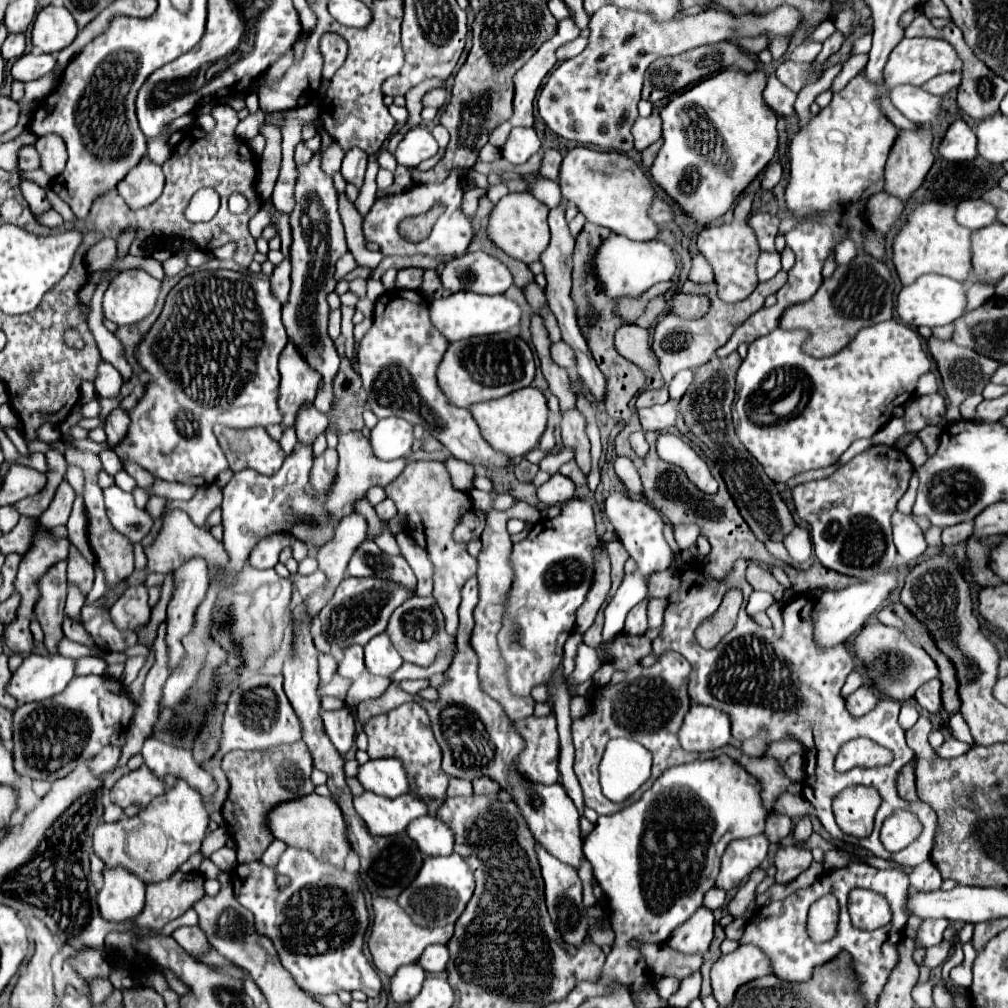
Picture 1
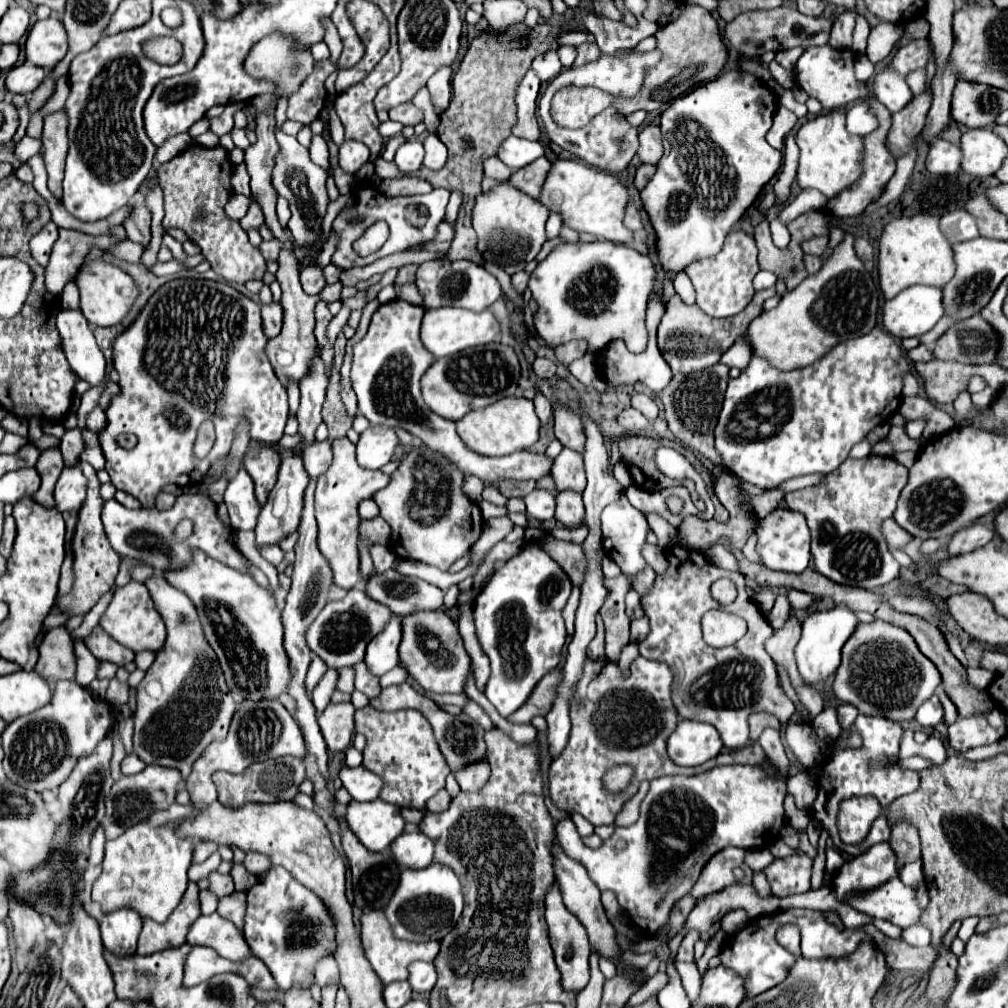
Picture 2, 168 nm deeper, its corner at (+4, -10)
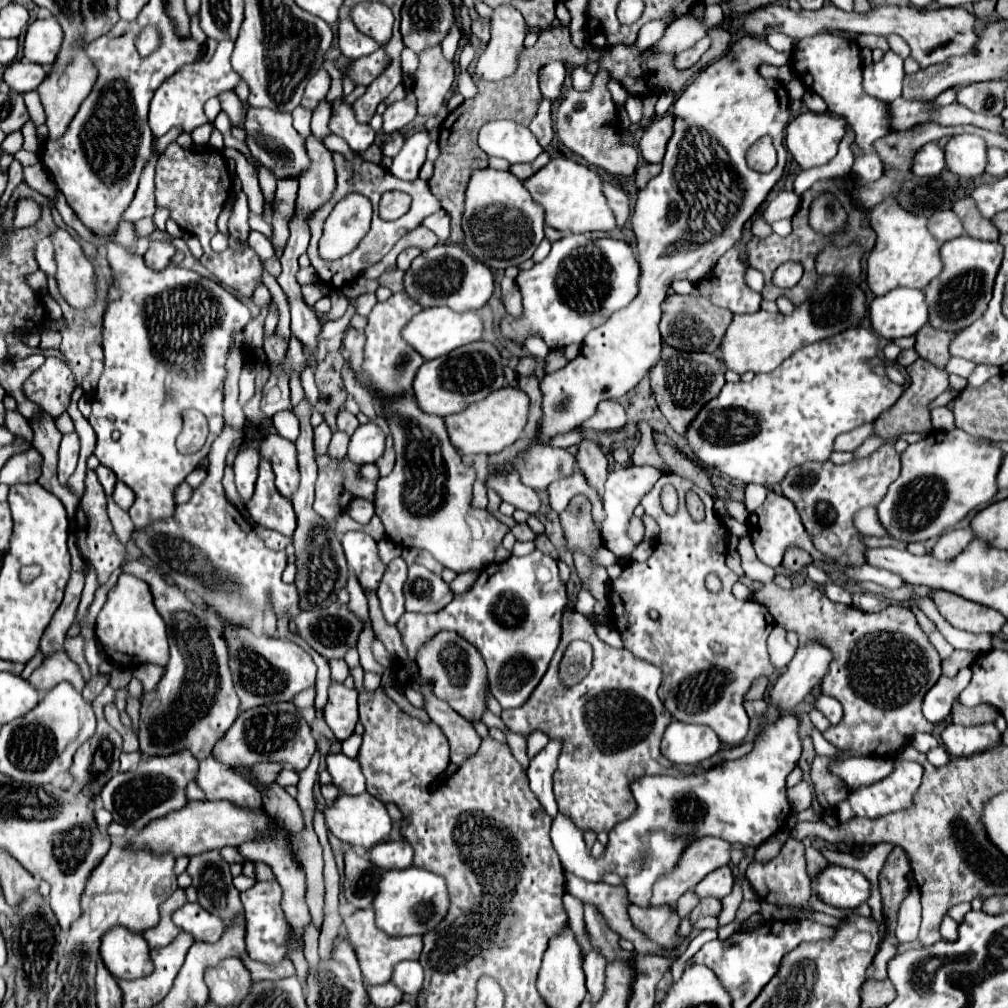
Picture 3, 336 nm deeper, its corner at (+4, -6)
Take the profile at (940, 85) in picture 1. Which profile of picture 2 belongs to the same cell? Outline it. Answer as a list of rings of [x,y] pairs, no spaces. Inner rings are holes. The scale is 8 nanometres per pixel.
[[[912,71],[908,77],[906,77],[906,83],[910,85],[910,89],[914,91],[914,95],[922,93],[924,85],[926,85],[926,71]]]

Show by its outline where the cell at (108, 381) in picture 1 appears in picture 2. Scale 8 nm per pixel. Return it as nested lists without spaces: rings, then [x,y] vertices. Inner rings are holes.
[[[62,309],[56,315],[56,327],[62,337],[66,359],[74,373],[86,379],[90,385],[100,385],[106,377],[106,361],[82,311]]]

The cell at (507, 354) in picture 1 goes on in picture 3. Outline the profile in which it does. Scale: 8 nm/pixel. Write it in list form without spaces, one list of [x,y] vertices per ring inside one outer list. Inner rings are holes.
[[[476,341],[454,349],[452,353],[438,357],[434,361],[424,361],[414,379],[414,395],[418,407],[424,413],[446,417],[450,413],[464,411],[470,403],[482,401],[492,391],[506,387],[504,363],[500,351],[488,341]]]

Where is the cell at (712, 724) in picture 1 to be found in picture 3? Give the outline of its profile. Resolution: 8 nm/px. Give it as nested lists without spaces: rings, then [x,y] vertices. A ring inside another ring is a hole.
[[[672,721],[662,739],[662,755],[676,765],[696,765],[720,749],[718,735],[696,723]]]

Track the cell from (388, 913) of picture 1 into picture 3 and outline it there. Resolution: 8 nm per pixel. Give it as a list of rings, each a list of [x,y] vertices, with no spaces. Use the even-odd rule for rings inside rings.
[[[360,909],[356,913],[352,913],[350,917],[344,919],[346,931],[348,931],[348,939],[352,945],[356,945],[356,957],[362,969],[364,979],[370,985],[380,985],[380,983],[388,983],[392,979],[394,967],[404,961],[404,959],[420,959],[420,951],[422,951],[422,937],[390,937],[384,931],[380,931],[376,927],[376,915],[372,909]]]

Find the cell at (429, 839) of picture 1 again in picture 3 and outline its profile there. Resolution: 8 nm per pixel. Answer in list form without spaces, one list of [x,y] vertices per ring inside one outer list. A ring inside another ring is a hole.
[[[404,839],[384,841],[370,851],[370,859],[382,869],[404,869],[412,865],[414,849]]]

